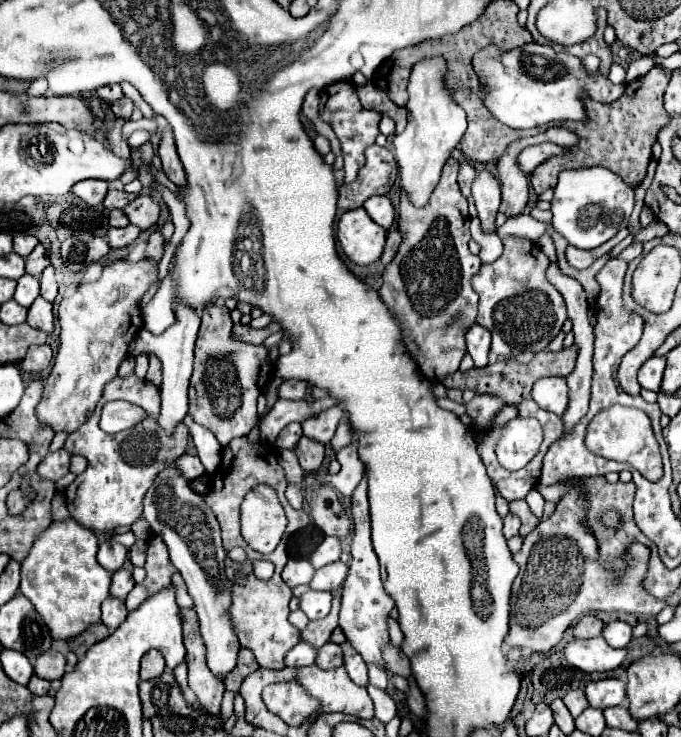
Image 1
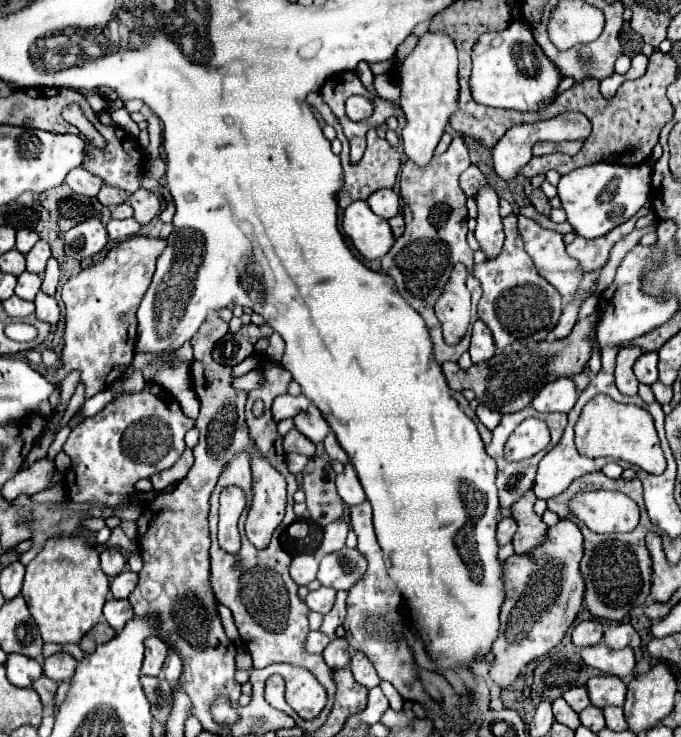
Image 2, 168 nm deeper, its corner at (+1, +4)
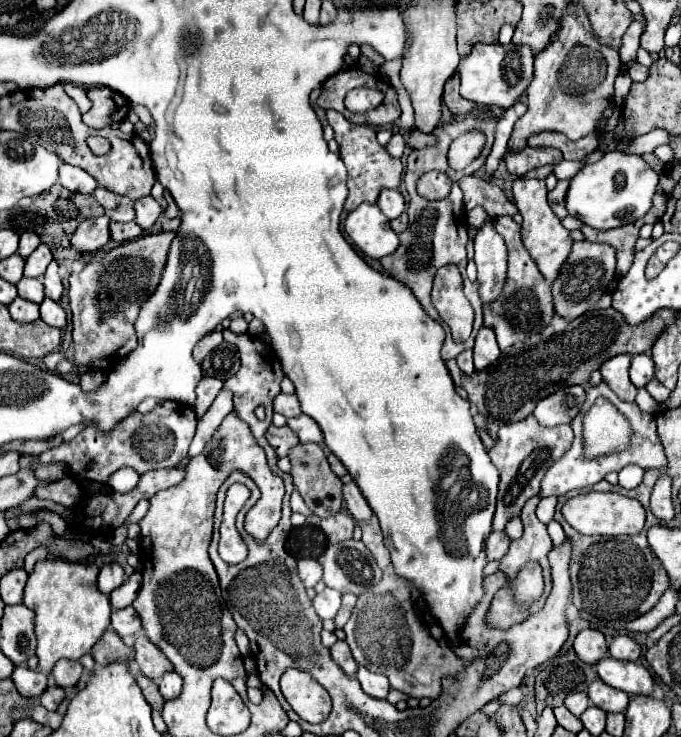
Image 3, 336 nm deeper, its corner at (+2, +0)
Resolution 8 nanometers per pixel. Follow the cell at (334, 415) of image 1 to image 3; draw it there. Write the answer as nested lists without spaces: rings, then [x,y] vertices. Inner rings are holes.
[[[300,415],[294,419],[288,419],[288,427],[298,435],[300,443],[322,443],[322,431],[316,421],[312,421],[308,415]]]

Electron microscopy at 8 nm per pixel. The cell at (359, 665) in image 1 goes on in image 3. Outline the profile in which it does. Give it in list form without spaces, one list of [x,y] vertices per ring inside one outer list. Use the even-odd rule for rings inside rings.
[[[360,667],[358,673],[356,673],[362,689],[370,695],[370,697],[376,697],[376,699],[386,699],[388,691],[390,691],[390,683],[384,675],[380,673],[370,673],[366,667]]]

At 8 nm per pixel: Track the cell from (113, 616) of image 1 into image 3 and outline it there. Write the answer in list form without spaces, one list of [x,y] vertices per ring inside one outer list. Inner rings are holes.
[[[126,607],[126,609],[114,609],[112,611],[112,625],[110,625],[120,637],[126,635],[136,635],[142,629],[140,617],[136,613],[134,607]]]

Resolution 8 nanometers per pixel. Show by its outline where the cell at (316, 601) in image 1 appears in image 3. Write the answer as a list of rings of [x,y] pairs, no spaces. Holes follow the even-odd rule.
[[[324,589],[314,597],[314,609],[322,619],[334,619],[340,609],[340,593],[336,589]]]

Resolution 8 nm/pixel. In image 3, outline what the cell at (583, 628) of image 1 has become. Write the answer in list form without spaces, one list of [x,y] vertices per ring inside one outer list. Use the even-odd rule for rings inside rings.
[[[584,629],[576,635],[574,651],[588,665],[596,665],[600,659],[604,659],[608,655],[604,635],[600,631],[594,631],[594,629]]]

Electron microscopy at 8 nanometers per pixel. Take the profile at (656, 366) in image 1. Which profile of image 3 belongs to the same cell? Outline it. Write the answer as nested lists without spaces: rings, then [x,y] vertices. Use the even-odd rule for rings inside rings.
[[[640,353],[632,357],[632,365],[630,365],[630,381],[636,387],[644,387],[650,379],[654,377],[654,361],[648,353]]]

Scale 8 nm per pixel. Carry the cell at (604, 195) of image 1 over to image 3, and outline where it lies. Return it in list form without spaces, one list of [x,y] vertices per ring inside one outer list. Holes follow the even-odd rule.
[[[608,151],[602,159],[582,167],[574,175],[574,183],[570,181],[566,195],[566,209],[570,215],[578,215],[594,229],[614,229],[632,223],[650,211],[656,185],[658,173],[640,155]]]

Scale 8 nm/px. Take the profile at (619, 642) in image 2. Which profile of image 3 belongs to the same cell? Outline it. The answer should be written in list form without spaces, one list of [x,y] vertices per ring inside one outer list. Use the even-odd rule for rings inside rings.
[[[618,635],[610,643],[610,655],[620,661],[638,661],[640,651],[640,645],[628,635]]]

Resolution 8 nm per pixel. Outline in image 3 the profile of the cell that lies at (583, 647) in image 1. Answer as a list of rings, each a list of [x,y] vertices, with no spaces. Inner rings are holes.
[[[604,657],[596,665],[596,671],[600,679],[614,689],[620,689],[628,695],[652,695],[654,677],[640,663]]]

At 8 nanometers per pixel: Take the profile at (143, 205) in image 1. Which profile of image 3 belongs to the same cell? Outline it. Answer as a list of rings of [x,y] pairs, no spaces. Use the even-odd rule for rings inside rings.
[[[142,197],[142,199],[138,199],[136,203],[134,203],[134,209],[136,209],[136,223],[144,229],[144,231],[148,231],[154,223],[156,223],[156,219],[160,217],[160,213],[162,213],[162,207],[160,207],[160,203],[154,199],[154,197]]]

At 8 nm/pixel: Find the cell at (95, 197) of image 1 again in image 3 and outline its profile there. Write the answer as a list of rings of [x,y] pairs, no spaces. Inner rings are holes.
[[[68,163],[60,165],[60,183],[72,193],[92,193],[98,185],[86,171]]]

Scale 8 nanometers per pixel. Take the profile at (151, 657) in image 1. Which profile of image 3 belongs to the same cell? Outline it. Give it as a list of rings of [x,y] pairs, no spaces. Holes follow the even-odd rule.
[[[140,635],[136,639],[134,649],[136,649],[136,663],[138,663],[138,669],[142,671],[142,675],[146,675],[154,681],[160,681],[164,673],[172,671],[172,663],[146,635]]]

